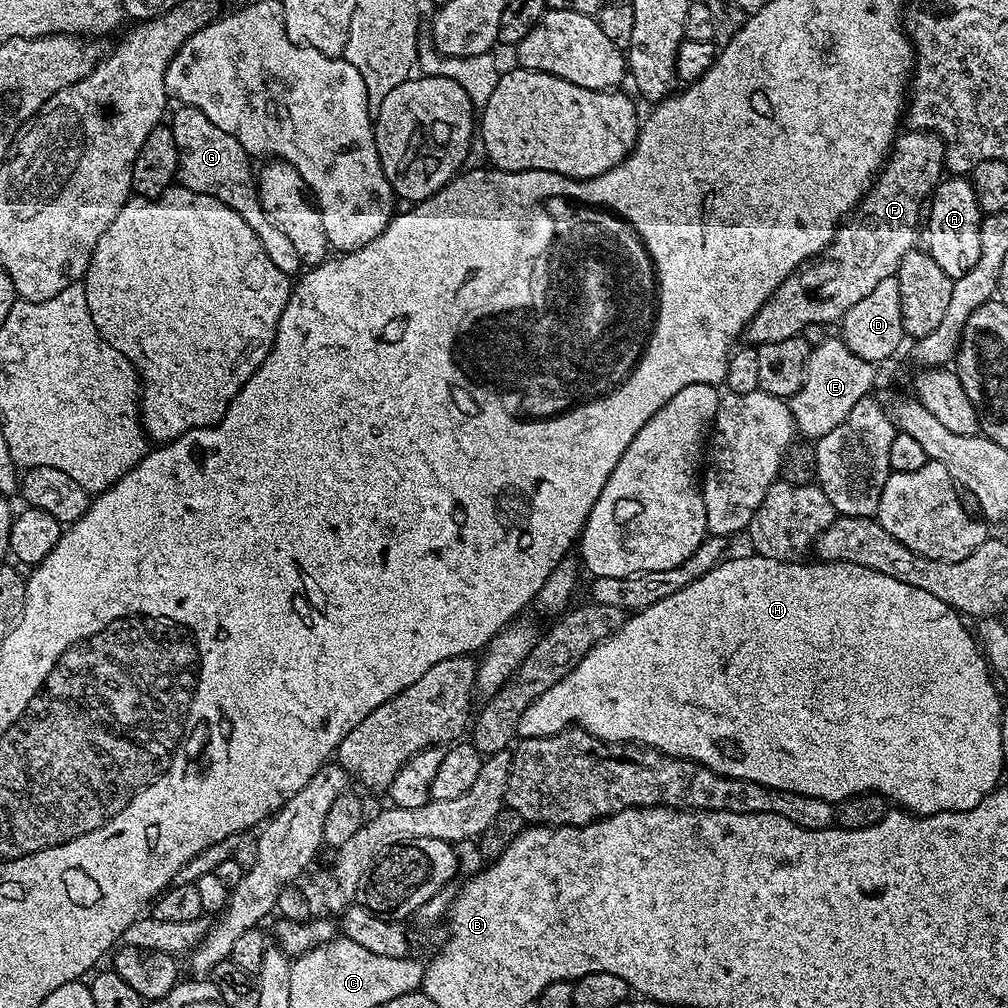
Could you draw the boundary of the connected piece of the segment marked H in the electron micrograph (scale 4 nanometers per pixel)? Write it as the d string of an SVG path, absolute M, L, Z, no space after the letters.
M755 554L747 555L736 556L733 560L731 558L723 559L720 563L715 564L709 572L702 574L702 578L698 578L694 582L690 582L690 586L678 590L678 594L670 594L670 598L662 598L662 602L654 602L654 606L646 606L646 610L631 613L625 619L623 626L617 632L610 633L602 643L593 646L576 663L574 670L570 674L566 674L566 678L562 678L557 684L550 686L550 690L546 690L546 694L534 698L534 702L530 702L530 706L526 706L526 714L522 714L522 718L518 718L517 733L521 737L553 736L578 722L579 727L584 728L591 736L596 736L609 746L620 744L623 740L632 740L628 742L635 742L637 745L646 748L654 748L666 756L677 756L680 760L695 760L697 764L714 770L720 776L729 776L735 780L758 782L767 788L806 794L810 798L843 802L852 799L854 796L875 794L884 797L885 800L895 805L897 809L911 812L914 816L933 816L939 812L970 810L974 806L978 806L978 802L982 802L990 793L996 791L1001 783L1000 771L1006 768L1006 762L1002 758L1002 730L1000 729L1002 701L1000 701L999 694L996 693L997 685L994 683L994 676L989 669L987 660L984 658L984 653L970 628L968 632L967 626L963 624L965 621L962 619L961 613L957 612L955 608L951 608L946 602L942 602L942 598L934 598L934 594L926 594L926 590L918 590L918 586L906 586L906 582L898 582L898 578L890 578L890 574L882 574L878 570L864 568L860 564L847 564L841 560L804 564L805 562L775 560L774 558L766 558Z

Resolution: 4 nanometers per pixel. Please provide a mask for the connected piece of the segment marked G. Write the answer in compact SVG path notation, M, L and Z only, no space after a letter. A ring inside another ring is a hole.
M180 106L177 109L172 120L170 116L170 127L174 134L174 146L178 146L179 183L198 194L218 198L218 202L242 214L242 222L246 222L246 226L250 226L250 230L258 234L270 262L274 262L274 266L278 266L282 274L290 278L295 277L302 268L298 249L290 243L289 236L282 234L282 230L274 226L270 214L266 214L266 210L262 208L260 195L256 189L258 176L254 168L252 172L253 161L248 151L240 145L238 138L226 134L226 130L218 130L218 126L214 126L214 122L210 122L210 118L202 114L202 110L187 106Z

